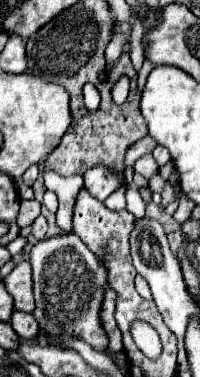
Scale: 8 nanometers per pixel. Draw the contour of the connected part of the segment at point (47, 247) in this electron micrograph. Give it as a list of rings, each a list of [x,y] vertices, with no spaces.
[[[75,232],[55,234],[51,238],[39,240],[31,248],[29,256],[31,256],[29,262],[33,268],[33,294],[35,294],[33,316],[39,324],[39,330],[51,342],[57,342],[55,338],[61,334],[69,334],[69,336],[85,340],[97,352],[107,352],[109,338],[101,324],[101,304],[103,304],[103,296],[105,296],[105,286],[107,286],[107,268],[101,264],[101,260],[95,254],[91,254],[87,244],[81,242],[81,238],[77,238]]]

